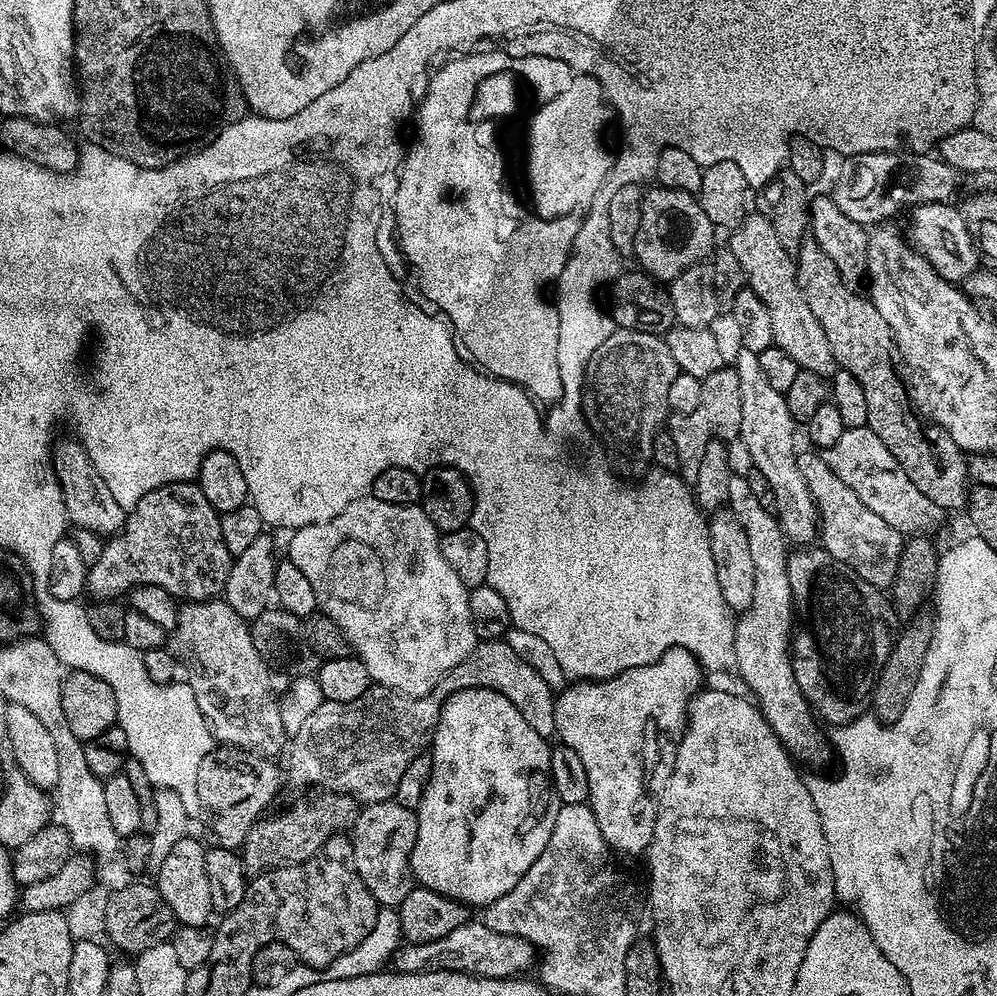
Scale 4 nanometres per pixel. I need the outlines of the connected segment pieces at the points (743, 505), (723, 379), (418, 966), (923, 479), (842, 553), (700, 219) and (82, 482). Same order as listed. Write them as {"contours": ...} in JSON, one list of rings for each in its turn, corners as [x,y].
{"contours":[[[[732,475],[727,503],[738,522],[742,522],[746,530],[746,542],[750,542],[750,555],[754,557],[754,598],[736,620],[735,671],[740,672],[741,678],[748,683],[760,713],[766,722],[770,722],[774,734],[789,753],[796,758],[809,757],[818,762],[830,748],[827,743],[822,744],[822,738],[816,730],[817,717],[798,686],[798,678],[794,678],[790,651],[790,637],[794,632],[794,605],[788,573],[789,541],[780,528],[780,521],[759,504],[754,494],[750,494],[747,475]]],[[[725,366],[714,370],[714,374],[703,377],[703,381],[702,399],[698,401],[694,414],[673,415],[666,424],[667,431],[671,432],[678,449],[678,475],[689,486],[696,483],[706,446],[710,446],[710,442],[717,438],[724,442],[735,441],[739,437],[742,422],[742,390],[735,367]]],[[[469,919],[468,923],[458,926],[446,938],[438,938],[438,942],[422,942],[421,944],[401,943],[390,960],[391,967],[397,972],[468,972],[471,976],[486,976],[505,980],[515,977],[523,968],[537,963],[538,949],[521,936],[498,934],[498,930],[490,930],[479,919]]],[[[805,239],[795,261],[800,288],[810,310],[814,310],[814,318],[818,318],[826,334],[826,342],[830,342],[837,365],[843,371],[854,374],[866,393],[867,427],[872,428],[882,442],[886,442],[886,450],[898,458],[898,466],[906,470],[910,482],[914,482],[914,486],[918,486],[930,502],[945,510],[967,509],[970,491],[968,460],[954,438],[950,438],[942,426],[923,415],[917,401],[916,404],[912,401],[900,377],[900,351],[896,348],[890,326],[886,326],[886,318],[878,314],[867,295],[859,296],[852,289],[855,287],[842,278],[838,266],[834,266],[814,239]]],[[[801,451],[796,457],[798,470],[806,480],[806,486],[816,503],[818,517],[818,540],[823,551],[829,552],[838,562],[850,566],[866,582],[870,582],[881,590],[891,589],[894,574],[898,570],[900,551],[904,549],[902,533],[894,530],[890,522],[882,522],[874,510],[862,506],[862,498],[826,466],[823,455],[819,451]]],[[[659,186],[653,187],[644,193],[644,209],[641,211],[641,228],[638,232],[635,259],[640,259],[639,267],[649,276],[661,281],[671,282],[676,276],[688,268],[701,263],[707,252],[711,250],[712,243],[716,240],[718,228],[706,216],[703,206],[693,193],[682,190],[670,190]]],[[[69,438],[61,448],[59,445],[53,451],[52,469],[60,483],[66,514],[77,529],[96,532],[99,537],[108,538],[124,527],[126,509],[116,501],[114,494],[110,494],[110,486],[102,482],[98,470],[94,470],[94,462],[90,462],[79,440]]]]}

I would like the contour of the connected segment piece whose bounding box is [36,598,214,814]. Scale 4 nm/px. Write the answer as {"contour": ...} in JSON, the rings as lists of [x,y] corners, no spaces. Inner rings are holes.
{"contour":[[[51,598],[41,599],[36,609],[40,615],[42,638],[58,654],[65,669],[94,674],[114,690],[118,706],[118,726],[126,730],[126,742],[131,759],[142,762],[146,778],[160,790],[178,794],[189,814],[201,811],[198,798],[198,766],[202,758],[213,751],[212,731],[198,710],[198,698],[187,682],[159,684],[146,674],[144,653],[123,640],[98,638],[88,621],[87,611],[80,606],[58,606]]]}

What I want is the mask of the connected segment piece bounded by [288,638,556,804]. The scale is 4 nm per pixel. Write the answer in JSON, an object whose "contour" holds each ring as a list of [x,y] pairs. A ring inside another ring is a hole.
{"contour":[[[507,639],[480,640],[475,650],[447,672],[438,686],[425,696],[403,696],[393,688],[373,686],[366,694],[354,698],[354,702],[325,700],[306,722],[302,722],[298,734],[291,737],[288,768],[293,782],[309,784],[312,790],[341,792],[364,804],[393,799],[406,766],[429,751],[442,706],[458,690],[467,688],[489,688],[510,694],[514,706],[522,710],[522,718],[530,722],[533,730],[538,730],[545,738],[556,736],[553,688],[542,682],[534,666],[526,666],[526,662],[510,650]]]}

